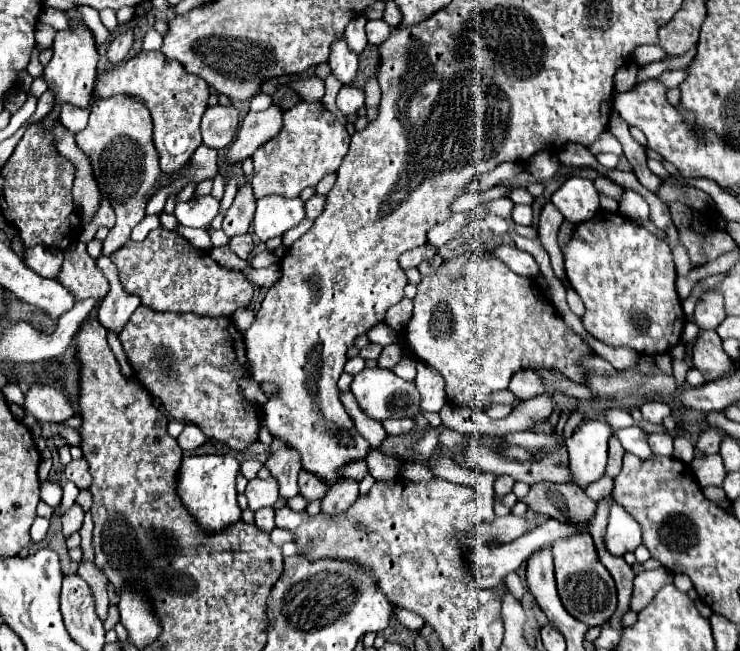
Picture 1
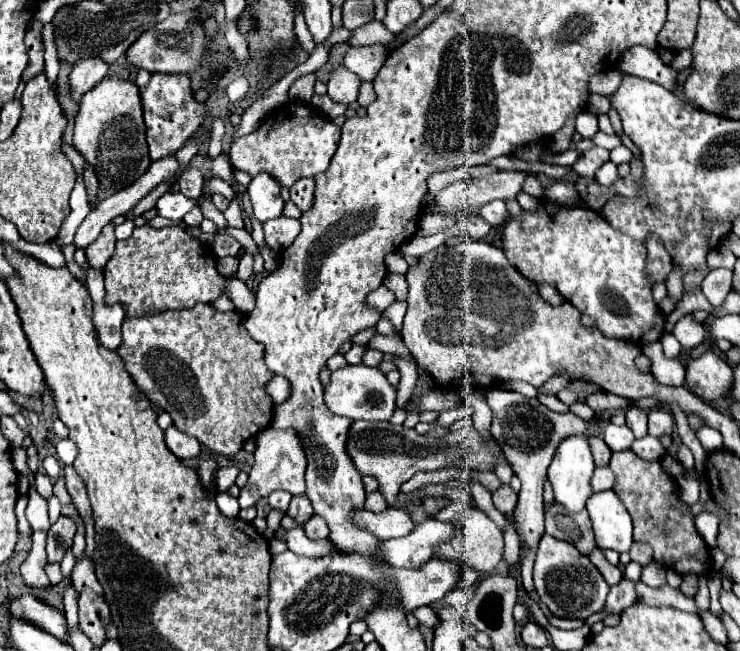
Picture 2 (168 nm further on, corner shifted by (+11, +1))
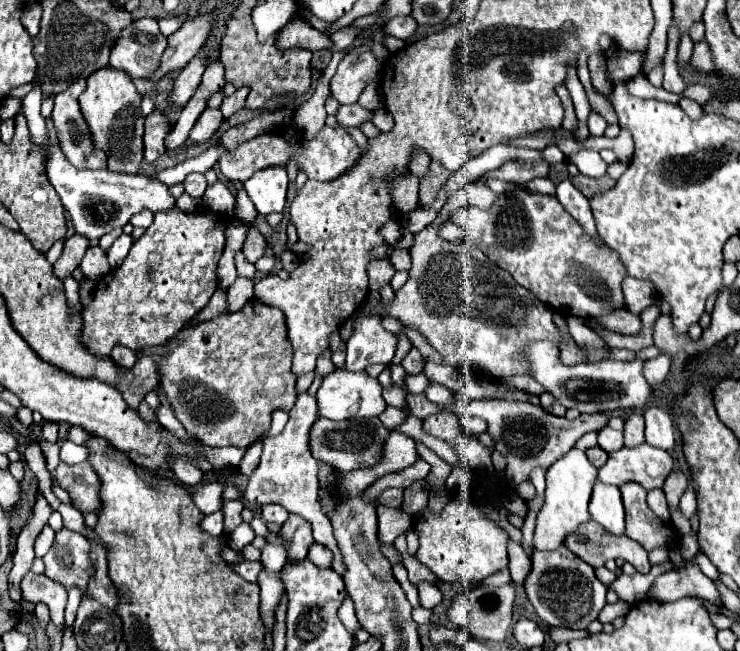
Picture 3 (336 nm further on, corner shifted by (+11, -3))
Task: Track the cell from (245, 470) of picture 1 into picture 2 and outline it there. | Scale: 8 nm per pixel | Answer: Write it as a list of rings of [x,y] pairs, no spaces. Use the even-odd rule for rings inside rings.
[[[228,466],[228,468],[220,468],[218,472],[216,472],[216,492],[226,492],[232,484],[234,484],[234,480],[236,480],[236,476],[238,476],[238,466]]]

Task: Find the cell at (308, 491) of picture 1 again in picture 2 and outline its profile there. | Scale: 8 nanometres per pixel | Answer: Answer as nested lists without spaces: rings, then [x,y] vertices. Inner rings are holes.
[[[292,496],[292,502],[290,502],[290,508],[288,508],[288,514],[290,514],[292,518],[296,518],[298,524],[304,524],[304,522],[314,514],[312,502],[310,502],[306,496]]]

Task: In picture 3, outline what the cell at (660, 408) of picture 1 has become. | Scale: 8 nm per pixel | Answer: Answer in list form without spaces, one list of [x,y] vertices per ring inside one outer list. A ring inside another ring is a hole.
[[[632,412],[624,426],[624,446],[634,448],[644,444],[644,416],[642,412]]]

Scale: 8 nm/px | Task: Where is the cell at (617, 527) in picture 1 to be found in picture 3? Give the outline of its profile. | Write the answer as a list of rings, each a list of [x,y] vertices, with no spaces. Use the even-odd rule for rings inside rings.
[[[596,480],[592,488],[592,498],[590,498],[590,514],[592,514],[592,520],[602,524],[608,532],[622,536],[624,534],[624,506],[622,506],[622,496],[618,486]]]

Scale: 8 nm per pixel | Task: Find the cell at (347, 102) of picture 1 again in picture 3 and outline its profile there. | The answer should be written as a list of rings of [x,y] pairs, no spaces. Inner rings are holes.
[[[360,46],[348,52],[342,62],[338,64],[338,70],[334,78],[330,80],[330,92],[340,104],[354,104],[358,102],[358,96],[364,92],[364,88],[378,80],[382,62],[376,60],[370,48]]]

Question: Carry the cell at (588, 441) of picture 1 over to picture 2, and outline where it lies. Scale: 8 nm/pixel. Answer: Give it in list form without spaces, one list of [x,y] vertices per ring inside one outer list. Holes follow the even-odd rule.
[[[586,436],[564,438],[548,468],[548,480],[554,488],[554,500],[568,510],[582,510],[590,498],[590,478],[594,472],[594,460]]]

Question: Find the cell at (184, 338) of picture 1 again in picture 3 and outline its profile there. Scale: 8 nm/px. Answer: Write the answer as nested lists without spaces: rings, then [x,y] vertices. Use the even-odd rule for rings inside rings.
[[[258,300],[258,312],[256,312],[256,304],[252,302],[252,312],[250,312],[250,304],[246,304],[240,312],[234,312],[230,316],[216,316],[208,322],[202,322],[198,326],[190,326],[186,324],[180,334],[172,340],[168,340],[162,346],[152,346],[152,348],[142,348],[136,352],[136,358],[142,356],[152,356],[158,364],[160,364],[160,372],[162,372],[162,380],[160,380],[160,390],[166,396],[166,402],[170,406],[174,406],[176,418],[182,422],[182,426],[186,428],[186,432],[190,436],[194,436],[196,440],[200,440],[206,446],[240,446],[240,448],[248,448],[258,436],[262,436],[270,424],[272,424],[272,412],[274,410],[292,410],[292,404],[296,402],[296,376],[292,372],[292,344],[288,340],[288,328],[286,328],[286,320],[280,308],[272,308],[268,304],[262,304]]]

